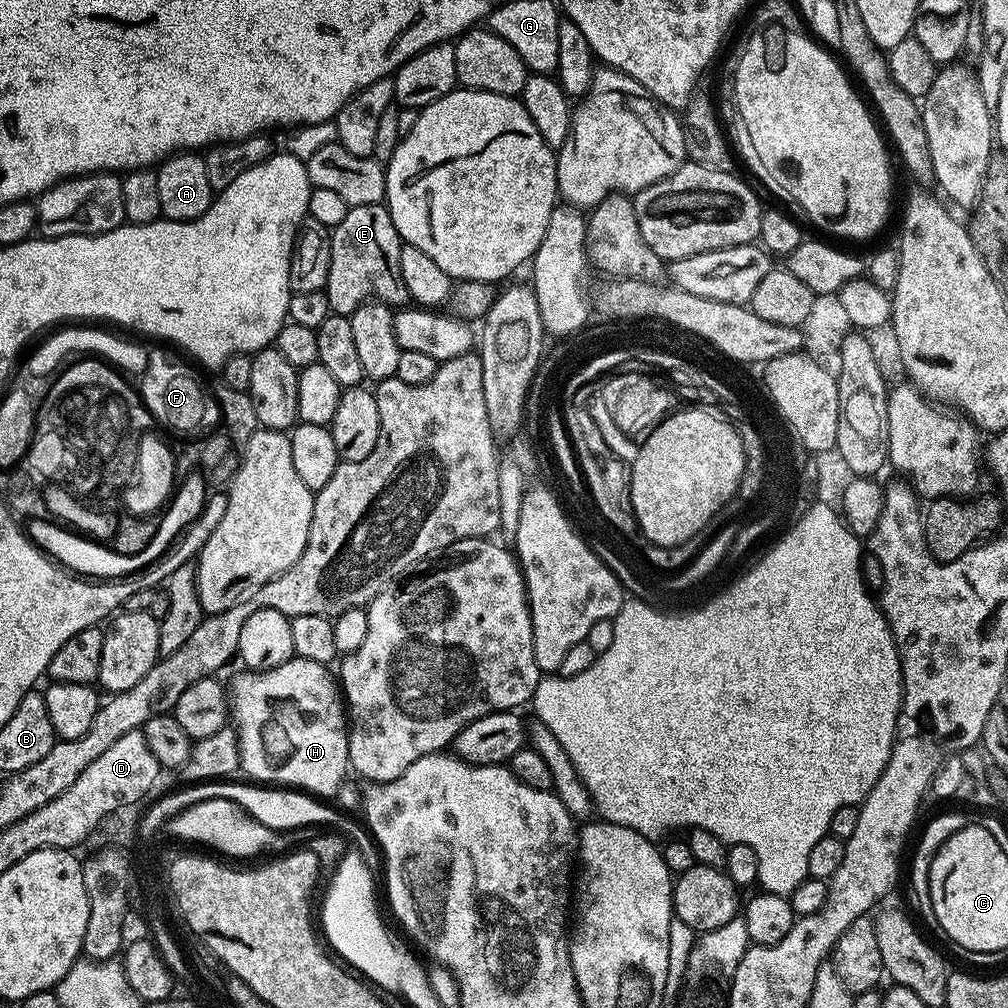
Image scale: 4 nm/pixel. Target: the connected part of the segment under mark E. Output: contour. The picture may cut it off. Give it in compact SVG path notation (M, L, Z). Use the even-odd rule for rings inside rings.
M383 203L349 207L346 218L332 229L332 262L326 289L331 311L351 317L369 299L368 288L379 303L407 305L410 297L400 269L401 247L400 235Z

